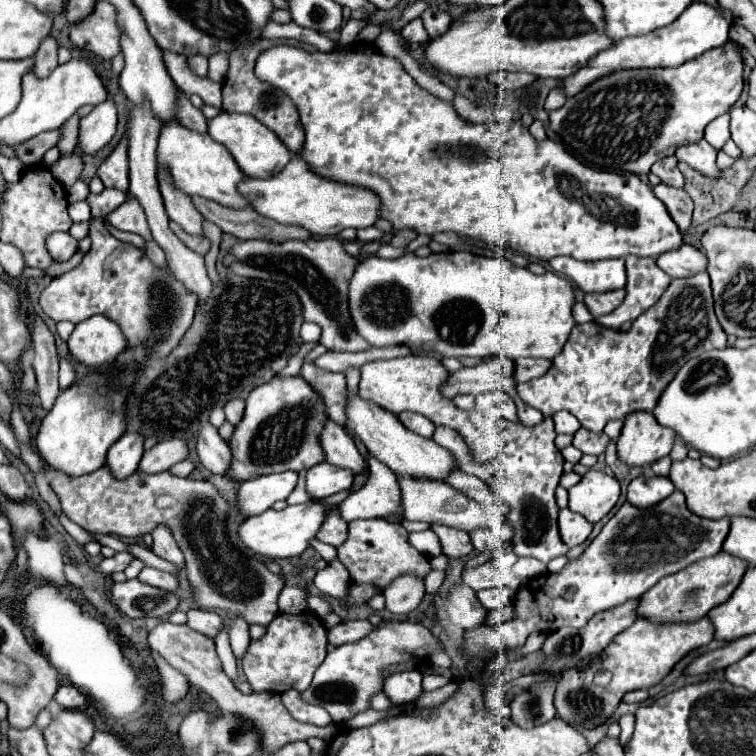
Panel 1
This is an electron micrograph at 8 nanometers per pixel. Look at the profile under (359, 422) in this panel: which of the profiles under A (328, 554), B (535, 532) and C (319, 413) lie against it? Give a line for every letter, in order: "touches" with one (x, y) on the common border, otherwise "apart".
A: apart
B: touches (447, 449)
C: apart

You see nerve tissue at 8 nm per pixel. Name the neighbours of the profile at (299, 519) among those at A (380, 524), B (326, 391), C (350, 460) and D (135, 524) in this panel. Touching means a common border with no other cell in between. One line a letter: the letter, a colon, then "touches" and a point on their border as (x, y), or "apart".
A: apart
B: apart
C: apart
D: touches (248, 550)

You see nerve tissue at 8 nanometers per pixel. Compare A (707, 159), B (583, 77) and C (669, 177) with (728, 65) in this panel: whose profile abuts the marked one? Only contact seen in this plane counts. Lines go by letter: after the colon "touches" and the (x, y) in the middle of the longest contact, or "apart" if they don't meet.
A: touches (687, 143)
B: touches (647, 67)
C: touches (660, 159)

